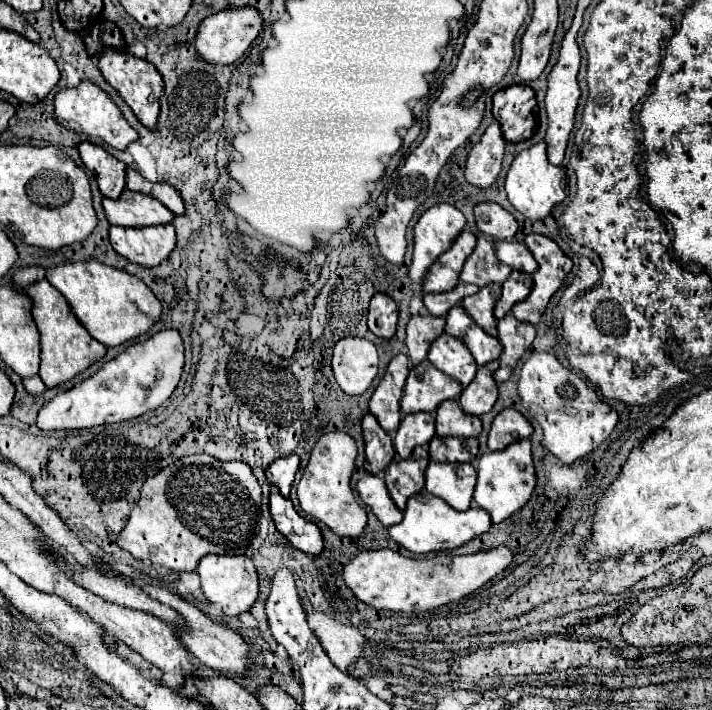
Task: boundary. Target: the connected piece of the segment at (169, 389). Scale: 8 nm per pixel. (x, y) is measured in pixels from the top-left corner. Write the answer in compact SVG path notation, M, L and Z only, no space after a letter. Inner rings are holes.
M162 330L146 342L138 342L106 362L94 376L76 384L68 392L56 394L38 414L38 428L82 430L100 424L114 424L142 416L158 408L176 390L184 368L184 344L178 330Z

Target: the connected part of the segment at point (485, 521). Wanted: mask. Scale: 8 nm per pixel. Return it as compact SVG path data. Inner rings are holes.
M422 490L408 500L406 510L404 510L404 520L396 526L390 526L388 532L406 550L416 552L416 554L426 554L432 550L458 548L458 546L470 542L474 536L488 532L490 526L492 526L492 520L486 510L470 508L466 512L458 512L450 504L446 504L442 498Z

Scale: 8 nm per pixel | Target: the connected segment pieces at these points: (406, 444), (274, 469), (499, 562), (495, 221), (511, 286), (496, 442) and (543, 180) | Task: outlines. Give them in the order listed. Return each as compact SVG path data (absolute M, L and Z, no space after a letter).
M428 412L404 414L394 438L394 448L400 454L400 458L408 458L416 446L428 444L434 436L436 428L432 414Z
M290 454L286 458L280 458L280 460L272 462L268 466L268 470L266 470L268 482L272 486L276 486L284 498L288 498L288 494L290 494L290 486L294 482L298 464L300 464L300 458L296 454Z
M498 546L488 552L472 556L434 556L434 558L406 558L390 548L366 550L354 556L344 566L344 582L358 600L392 612L424 612L448 602L456 602L504 572L514 560L512 550Z
M480 202L474 206L474 216L478 230L494 240L512 240L518 232L516 218L500 204Z
M512 270L508 280L502 284L502 296L496 302L494 316L502 318L504 314L508 314L516 302L524 300L530 294L530 290L532 290L532 276L520 270Z
M514 408L502 410L494 422L488 436L490 450L504 450L508 444L528 438L532 434L532 424Z
M540 142L524 152L520 152L506 176L506 194L510 204L530 220L544 220L550 216L556 204L560 204L568 196L566 172L562 166L552 166L546 158L546 144Z

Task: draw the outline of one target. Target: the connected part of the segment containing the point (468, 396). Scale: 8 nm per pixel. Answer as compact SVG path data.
M480 366L474 380L462 390L458 402L466 414L482 416L492 410L496 400L498 400L498 388L492 378L492 372L486 366Z

